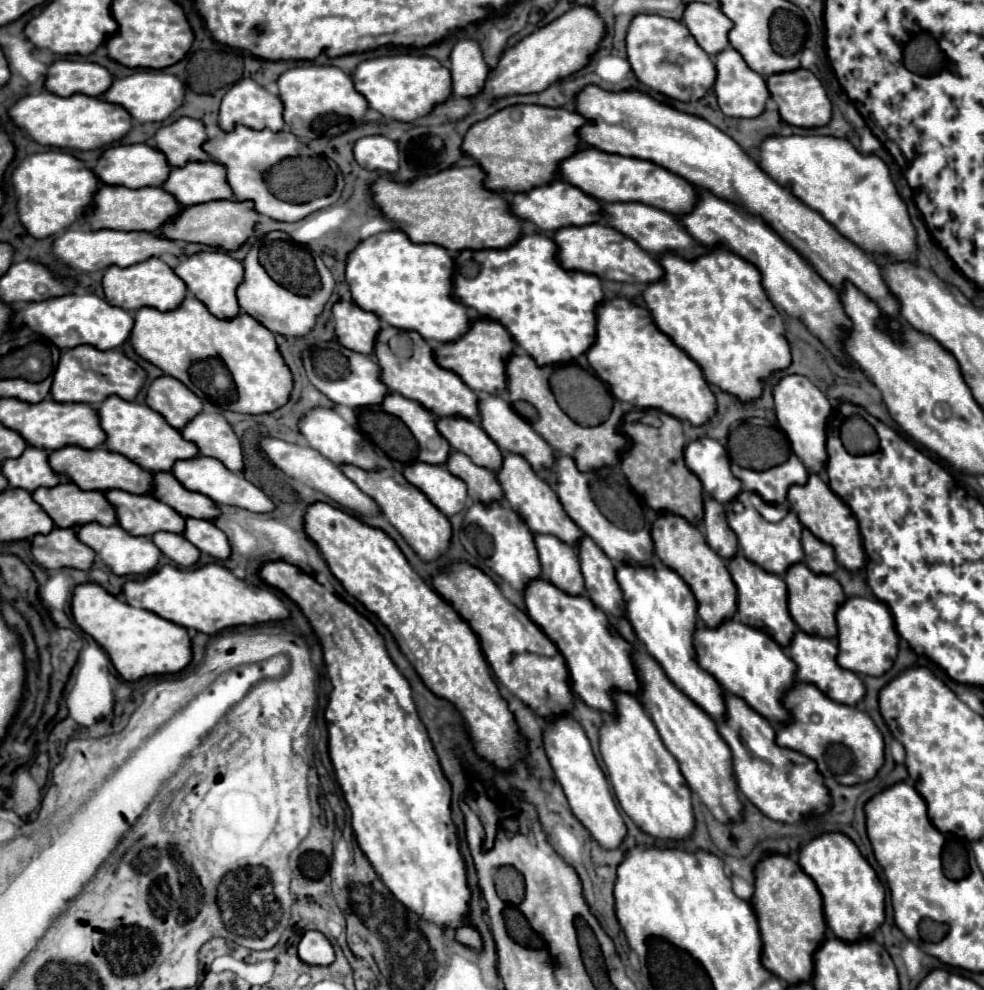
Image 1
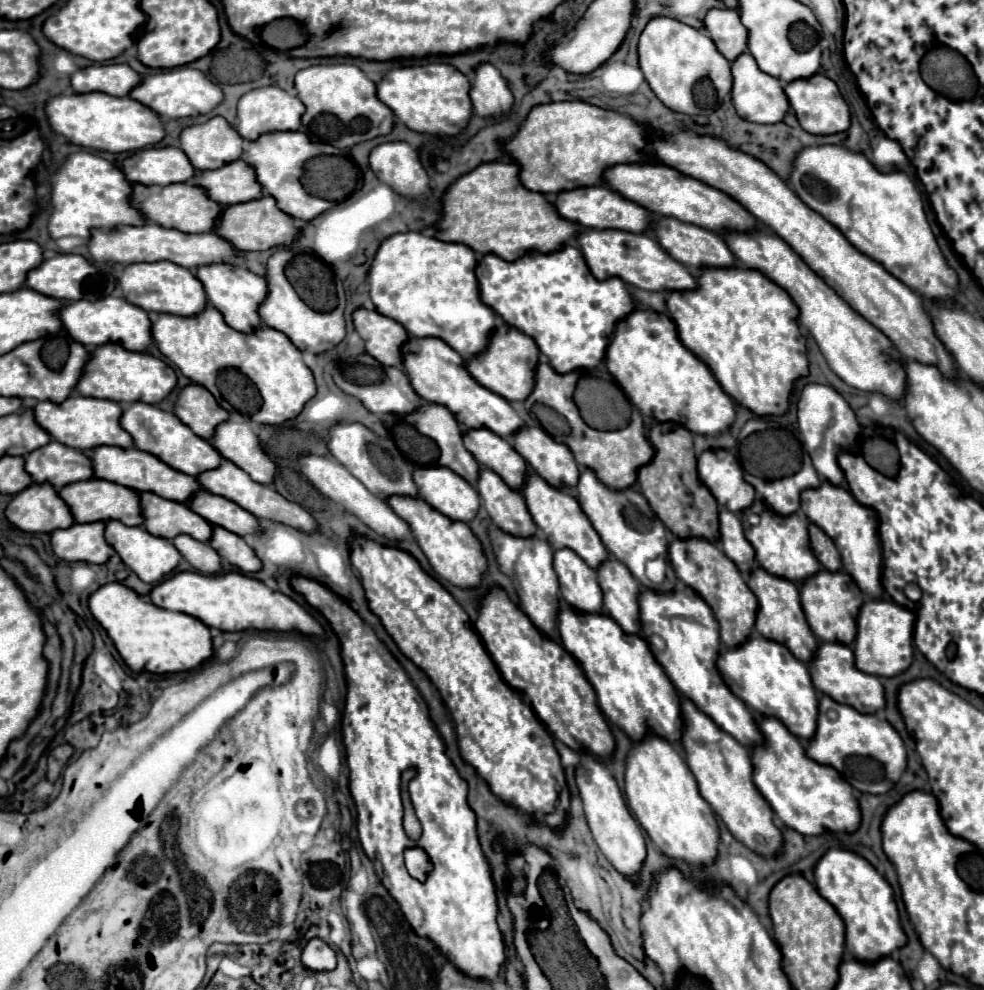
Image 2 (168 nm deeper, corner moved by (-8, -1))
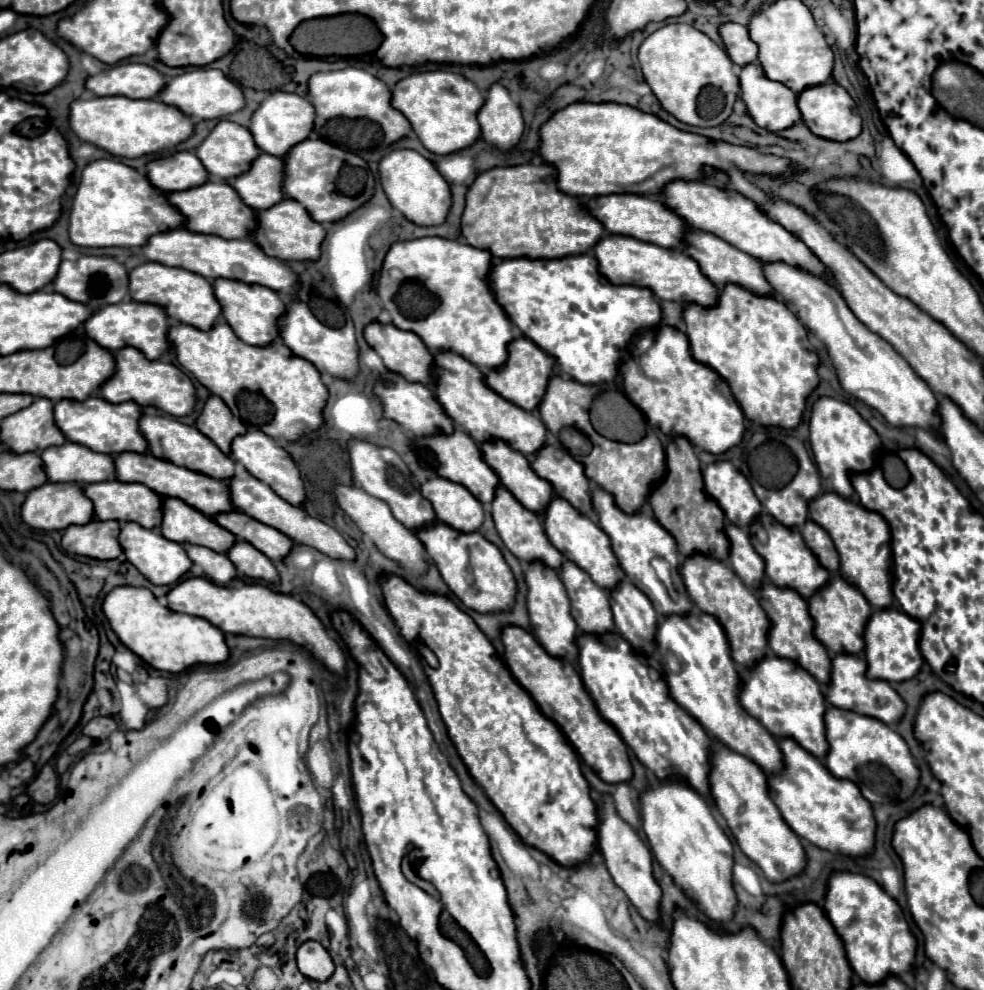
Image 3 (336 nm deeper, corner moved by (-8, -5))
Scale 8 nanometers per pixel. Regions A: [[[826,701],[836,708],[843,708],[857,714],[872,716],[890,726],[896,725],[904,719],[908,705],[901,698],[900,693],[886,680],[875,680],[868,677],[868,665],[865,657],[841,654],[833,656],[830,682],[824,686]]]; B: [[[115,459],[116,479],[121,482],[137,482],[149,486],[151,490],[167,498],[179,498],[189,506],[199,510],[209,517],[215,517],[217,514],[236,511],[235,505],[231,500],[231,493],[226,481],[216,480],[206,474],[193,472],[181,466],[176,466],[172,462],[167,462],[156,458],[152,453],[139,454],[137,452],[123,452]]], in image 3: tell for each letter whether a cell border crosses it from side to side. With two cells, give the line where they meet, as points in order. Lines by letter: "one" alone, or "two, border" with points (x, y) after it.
A: one
B: one

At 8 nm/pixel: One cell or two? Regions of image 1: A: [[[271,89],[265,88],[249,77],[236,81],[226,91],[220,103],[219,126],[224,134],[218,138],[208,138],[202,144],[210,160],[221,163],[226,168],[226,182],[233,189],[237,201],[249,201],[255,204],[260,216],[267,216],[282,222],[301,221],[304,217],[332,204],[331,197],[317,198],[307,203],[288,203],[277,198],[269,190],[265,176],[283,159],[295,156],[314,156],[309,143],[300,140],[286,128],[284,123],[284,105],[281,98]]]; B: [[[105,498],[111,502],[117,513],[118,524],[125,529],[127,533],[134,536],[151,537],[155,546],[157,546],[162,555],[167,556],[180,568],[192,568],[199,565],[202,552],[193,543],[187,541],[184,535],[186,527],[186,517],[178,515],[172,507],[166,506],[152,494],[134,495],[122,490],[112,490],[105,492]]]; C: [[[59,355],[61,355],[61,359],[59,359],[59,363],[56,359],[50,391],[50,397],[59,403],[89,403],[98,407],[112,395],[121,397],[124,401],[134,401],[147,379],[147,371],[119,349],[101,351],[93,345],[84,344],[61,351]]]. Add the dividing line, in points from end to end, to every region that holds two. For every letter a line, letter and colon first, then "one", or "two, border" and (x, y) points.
A: two, border (286, 128), (273, 131), (268, 128), (256, 129), (238, 124), (232, 130), (224, 132)
B: two, border (181, 535), (177, 532), (161, 530), (150, 536)
C: one

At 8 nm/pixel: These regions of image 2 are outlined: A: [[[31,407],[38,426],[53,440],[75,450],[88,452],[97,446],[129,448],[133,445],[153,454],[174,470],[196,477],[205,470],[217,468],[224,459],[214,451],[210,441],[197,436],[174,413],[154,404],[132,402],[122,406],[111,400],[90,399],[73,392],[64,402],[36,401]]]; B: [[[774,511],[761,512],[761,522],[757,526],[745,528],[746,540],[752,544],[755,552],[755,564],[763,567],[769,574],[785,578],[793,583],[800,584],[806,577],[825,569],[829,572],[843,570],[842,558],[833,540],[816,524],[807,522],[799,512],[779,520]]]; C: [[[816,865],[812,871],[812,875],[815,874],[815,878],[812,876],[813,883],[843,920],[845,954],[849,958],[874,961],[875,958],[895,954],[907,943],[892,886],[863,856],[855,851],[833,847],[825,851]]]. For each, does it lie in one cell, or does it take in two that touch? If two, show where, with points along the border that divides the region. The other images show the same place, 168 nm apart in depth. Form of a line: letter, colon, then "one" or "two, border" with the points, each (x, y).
A: two, border (123, 406), (119, 417), (119, 424), (129, 434), (133, 444)
B: two, border (808, 522), (809, 547), (822, 568)
C: one

